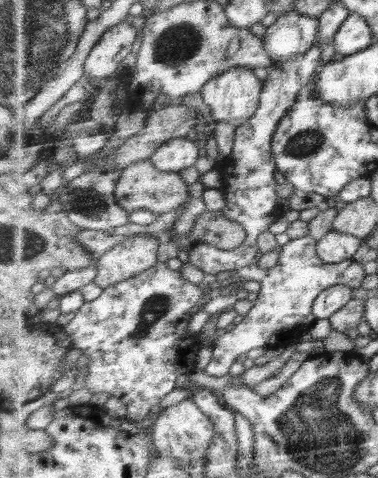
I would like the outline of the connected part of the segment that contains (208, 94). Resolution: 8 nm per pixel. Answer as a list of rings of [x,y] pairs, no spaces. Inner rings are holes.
[[[231,68],[216,76],[202,90],[203,100],[212,110],[216,122],[232,123],[236,127],[247,123],[259,110],[265,82],[256,76],[256,70],[251,68]]]

